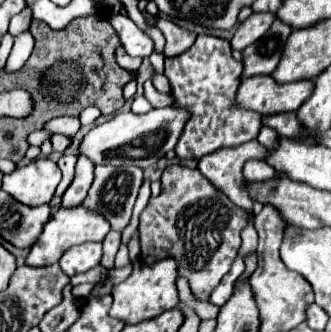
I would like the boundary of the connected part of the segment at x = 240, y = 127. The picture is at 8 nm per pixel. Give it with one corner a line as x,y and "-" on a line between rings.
205,33
197,35
195,43
179,57
165,59
165,75
171,81
175,97
173,105
187,107
193,115
175,147
179,159
199,159
221,147
235,147
257,137
261,129
261,115
255,115
255,111
247,111
235,103
241,73
243,65
233,59
229,41

